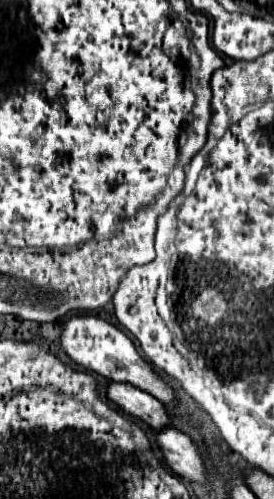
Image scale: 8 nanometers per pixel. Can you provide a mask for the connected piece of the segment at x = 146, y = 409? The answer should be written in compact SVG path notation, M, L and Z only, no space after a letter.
M110 380L106 388L106 398L114 402L120 410L124 410L128 416L142 420L154 430L168 426L168 414L162 402L132 384Z

